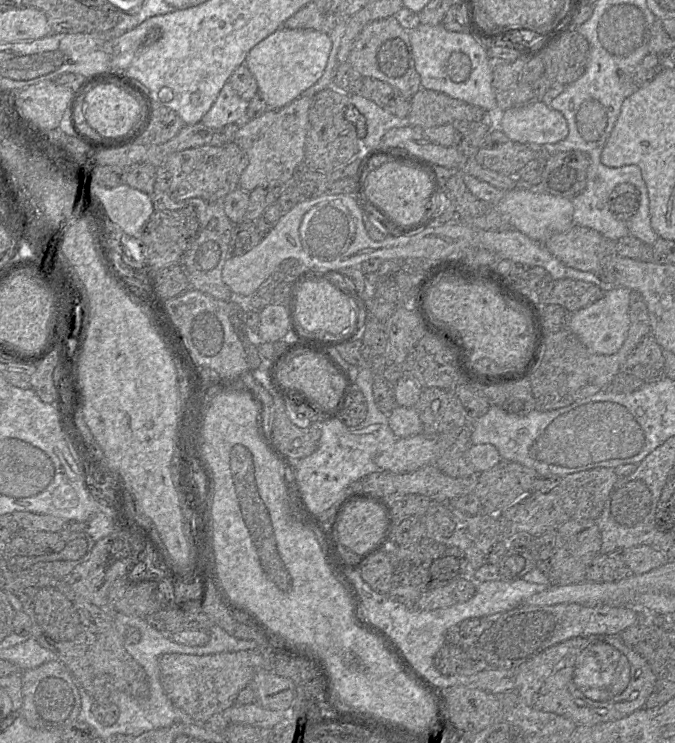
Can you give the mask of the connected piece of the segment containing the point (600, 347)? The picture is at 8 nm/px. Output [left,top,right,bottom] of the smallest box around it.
[569,286,631,355]

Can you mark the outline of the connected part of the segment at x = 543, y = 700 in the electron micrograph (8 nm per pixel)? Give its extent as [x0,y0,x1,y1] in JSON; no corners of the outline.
[515,636,656,726]

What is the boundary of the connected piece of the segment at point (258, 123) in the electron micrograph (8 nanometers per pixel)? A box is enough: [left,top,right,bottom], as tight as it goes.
[234,96,313,192]

